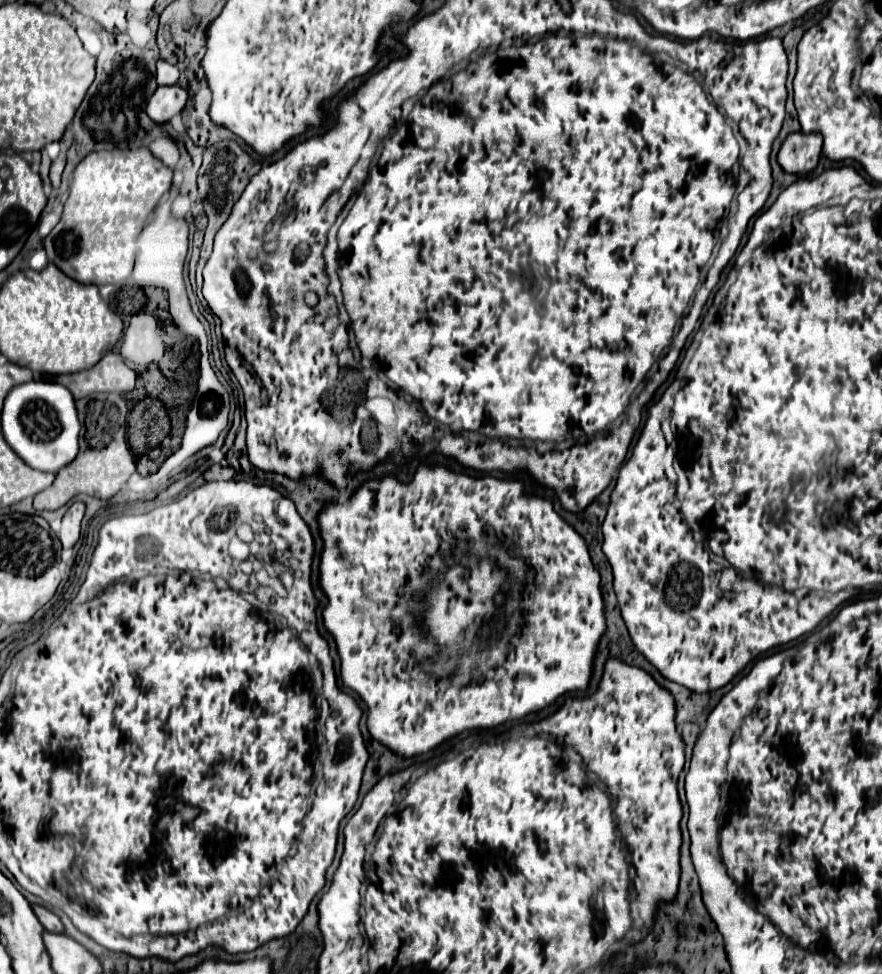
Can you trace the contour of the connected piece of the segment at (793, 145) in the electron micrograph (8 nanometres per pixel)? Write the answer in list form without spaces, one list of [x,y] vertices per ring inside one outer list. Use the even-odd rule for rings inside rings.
[[[794,132],[784,140],[778,152],[778,162],[790,174],[808,174],[816,168],[820,152],[822,152],[820,134],[806,136],[804,132]]]

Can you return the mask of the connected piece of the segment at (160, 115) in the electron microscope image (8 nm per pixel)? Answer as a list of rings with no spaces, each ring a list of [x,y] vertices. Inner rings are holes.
[[[178,84],[158,86],[158,90],[150,98],[146,110],[154,122],[166,124],[174,114],[180,114],[184,110],[186,100],[188,100],[188,90],[184,90]]]

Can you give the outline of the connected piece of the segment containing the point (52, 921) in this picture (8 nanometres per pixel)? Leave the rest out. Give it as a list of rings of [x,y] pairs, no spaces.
[[[32,906],[32,908],[34,908],[38,920],[42,922],[42,926],[44,926],[48,932],[54,932],[54,934],[62,934],[62,932],[64,932],[64,924],[60,922],[60,918],[58,918],[54,912],[46,910],[44,906]]]

